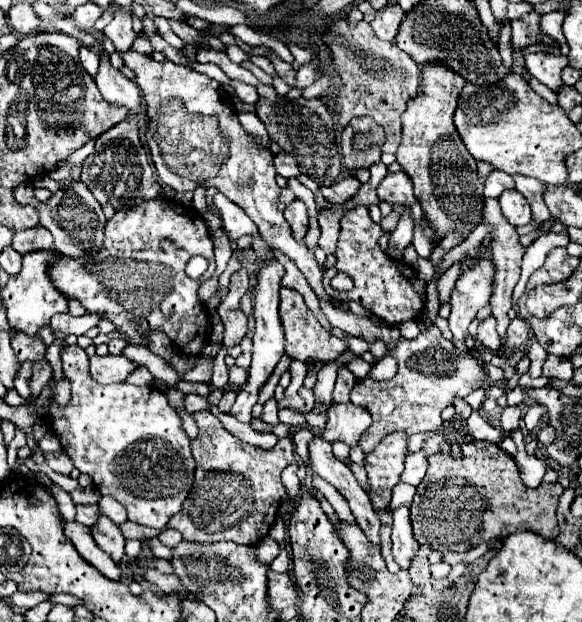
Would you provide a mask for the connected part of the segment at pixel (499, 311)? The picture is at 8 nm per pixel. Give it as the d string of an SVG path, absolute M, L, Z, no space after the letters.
M484 198L484 222L492 224L496 230L492 232L492 260L496 264L496 280L494 280L494 294L492 294L492 300L490 300L490 306L492 306L492 316L496 318L496 330L500 334L500 342L504 344L506 340L506 330L508 330L508 324L510 324L510 318L508 318L508 310L512 308L512 290L520 278L520 266L522 266L522 256L526 252L526 248L518 242L518 232L514 230L514 226L510 226L506 222L506 218L502 216L500 212L500 206L498 206L498 200L492 200L492 198Z

